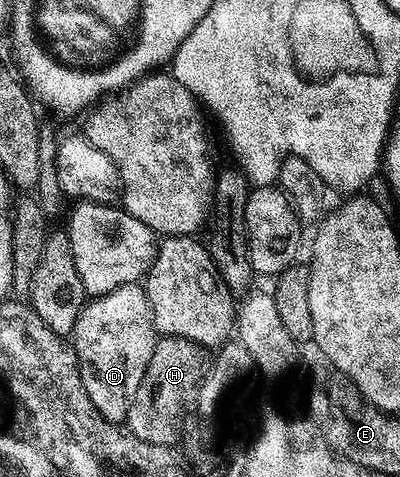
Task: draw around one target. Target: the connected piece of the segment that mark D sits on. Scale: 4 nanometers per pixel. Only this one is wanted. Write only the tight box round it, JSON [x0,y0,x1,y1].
[73,285,157,423]

